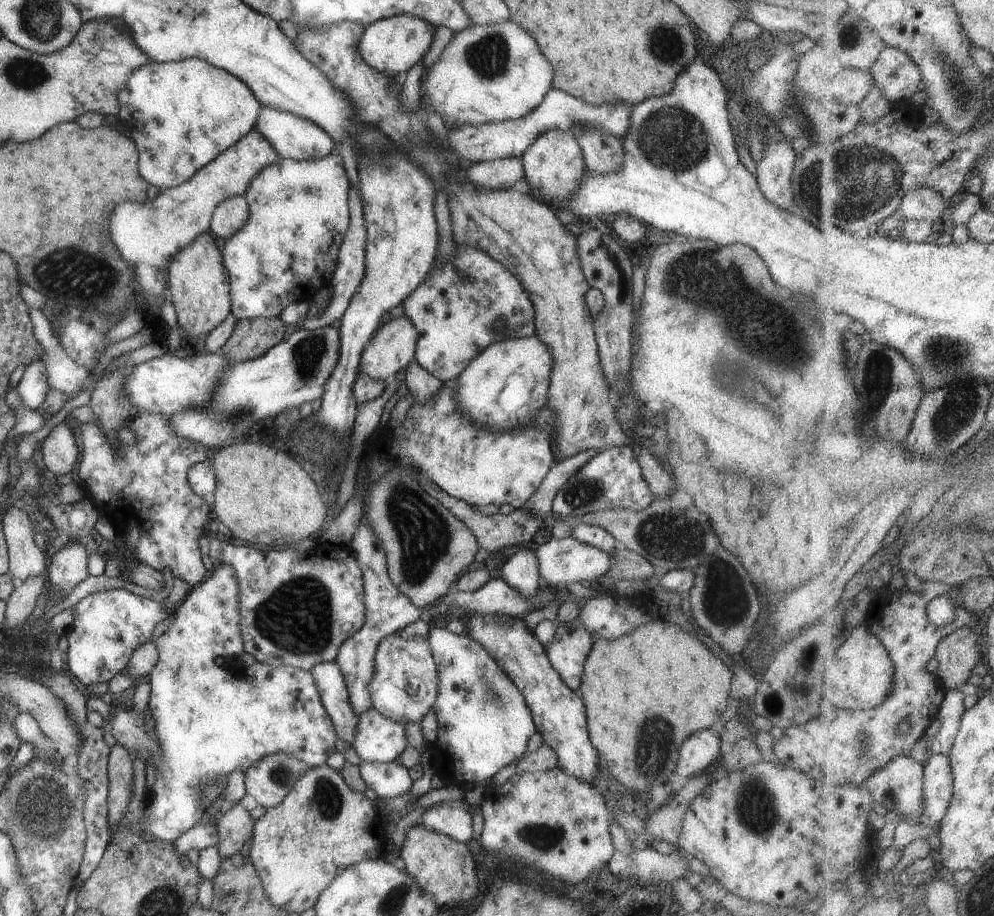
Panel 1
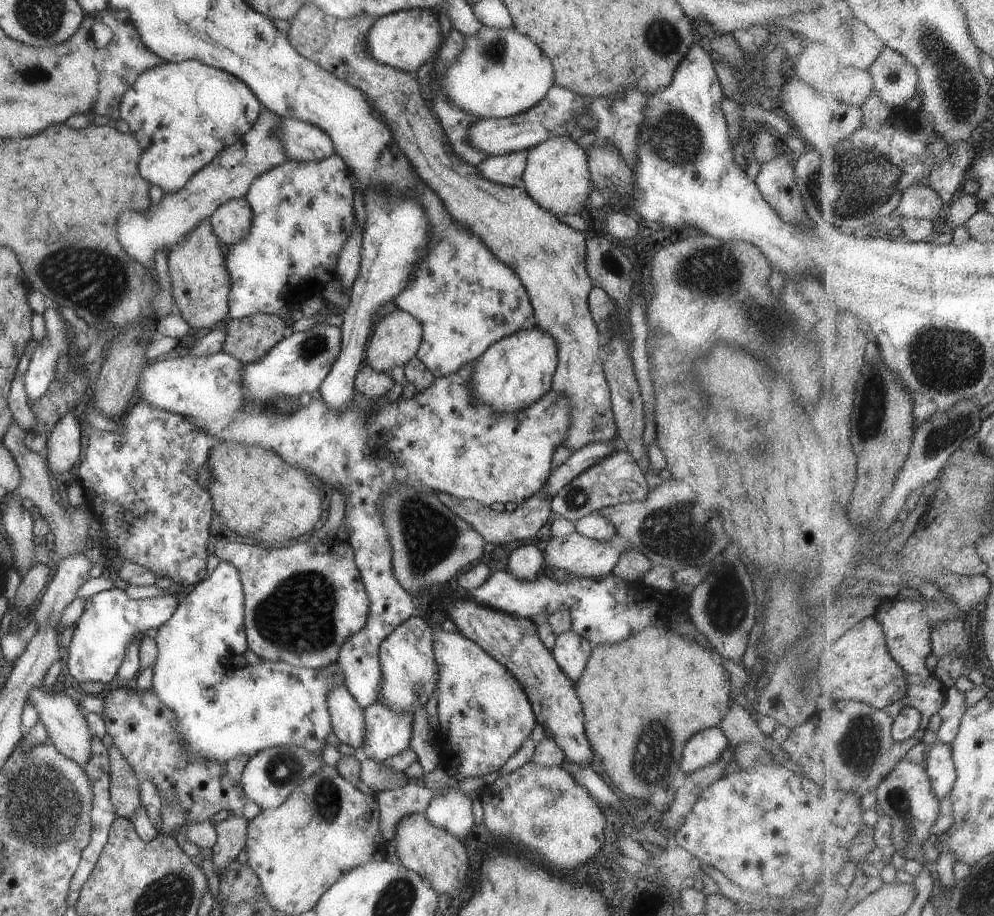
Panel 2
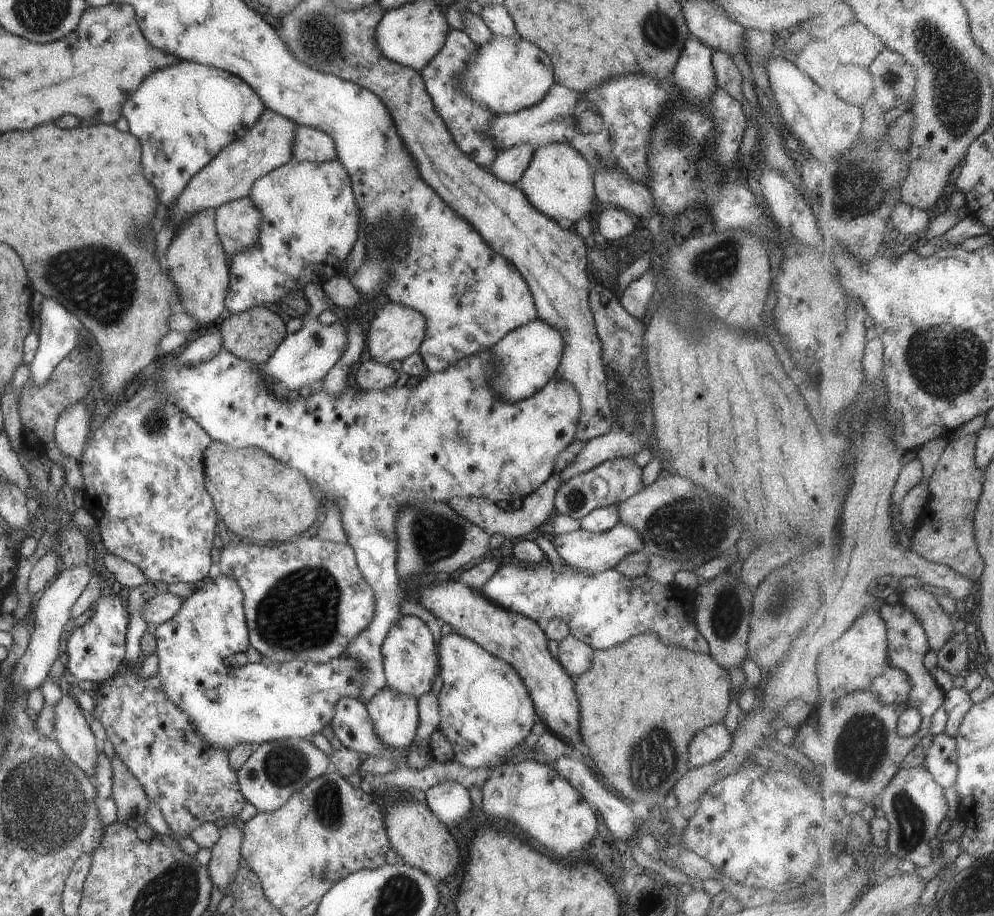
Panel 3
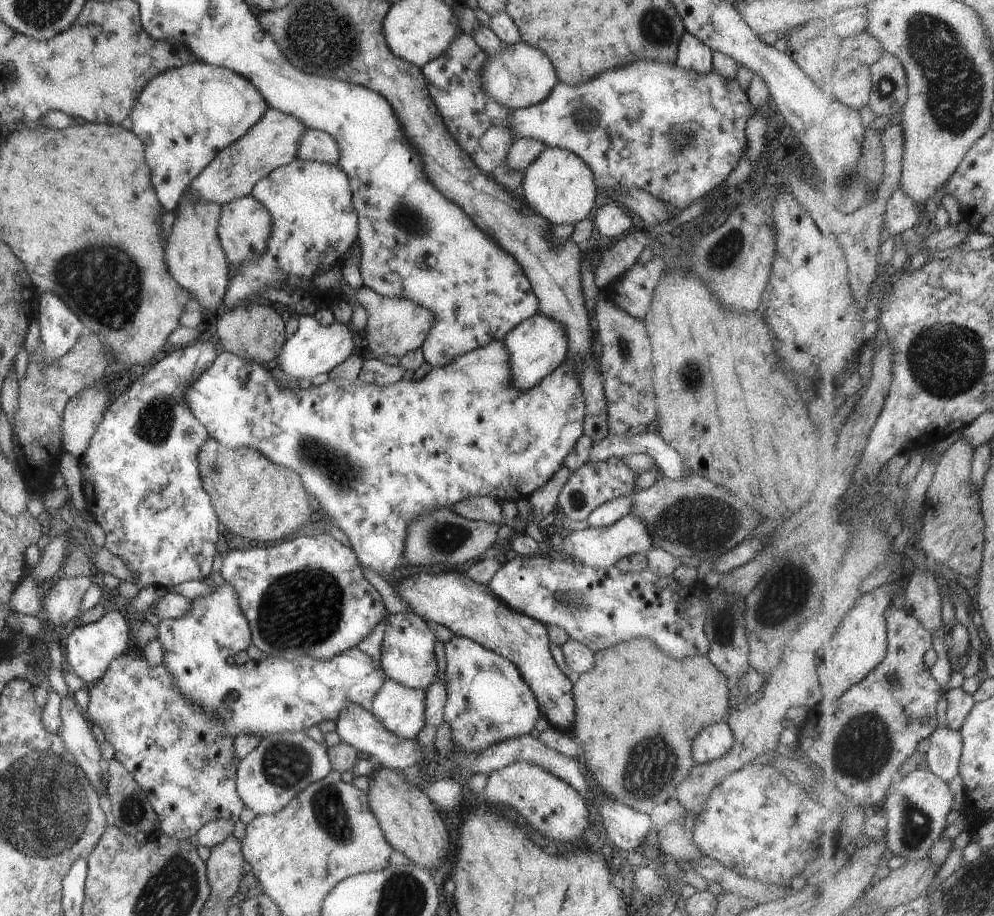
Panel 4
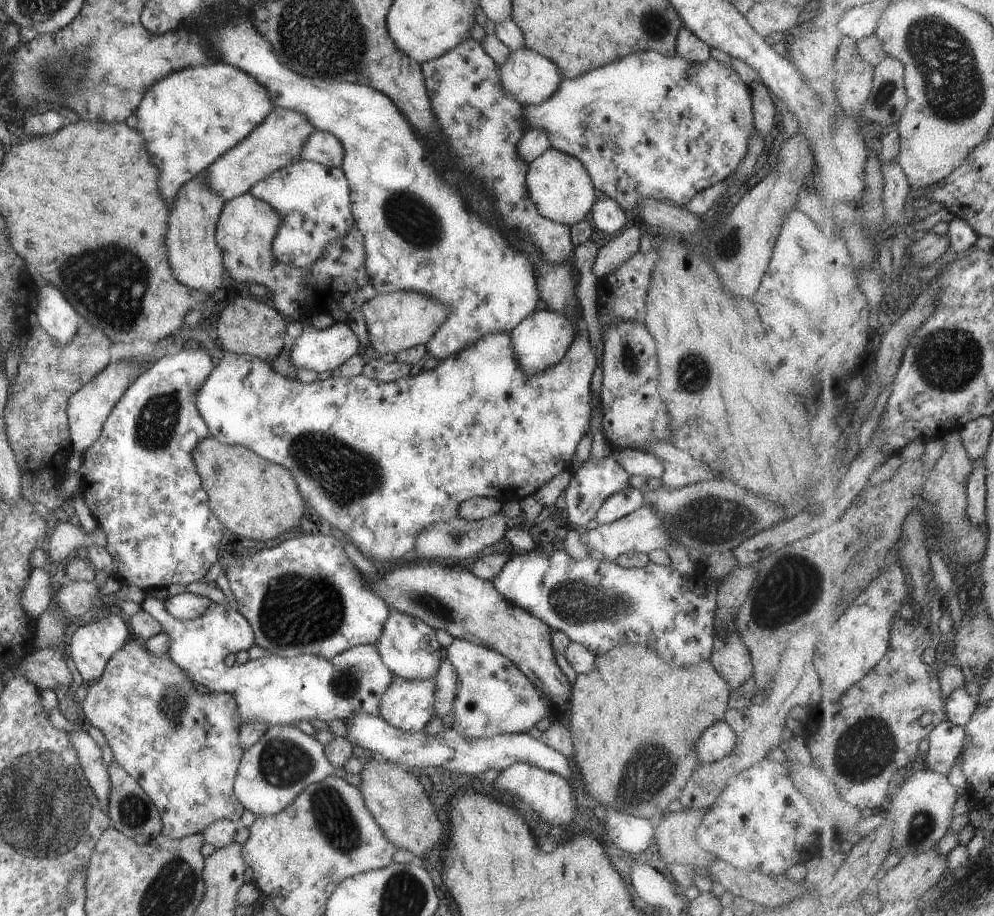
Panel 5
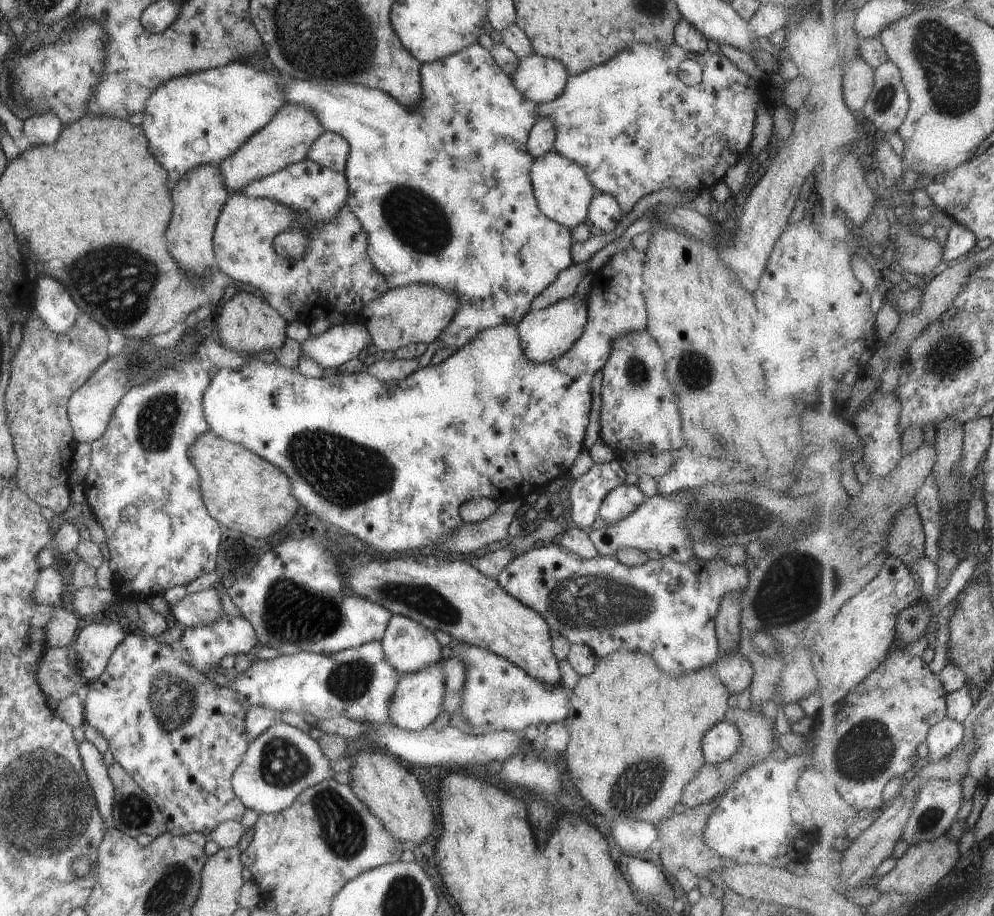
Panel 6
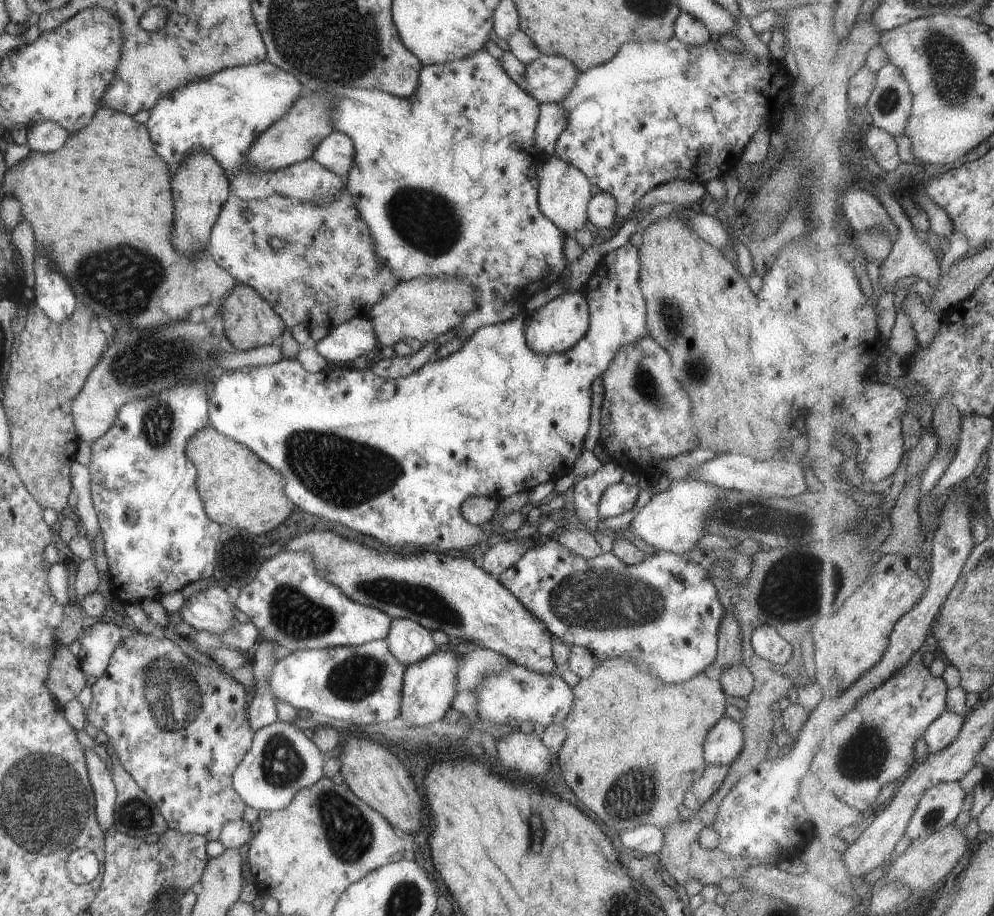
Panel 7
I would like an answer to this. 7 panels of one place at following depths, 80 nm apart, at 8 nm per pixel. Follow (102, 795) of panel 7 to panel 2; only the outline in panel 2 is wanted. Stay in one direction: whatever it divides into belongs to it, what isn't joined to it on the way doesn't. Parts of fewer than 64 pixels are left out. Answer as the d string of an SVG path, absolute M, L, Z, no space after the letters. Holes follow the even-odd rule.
M31 687L28 690L26 701L31 701L32 705L38 712L38 720L44 726L47 732L47 742L54 746L69 762L76 762L83 768L89 760L91 735L87 731L87 723L85 723L84 712L75 705L69 696L63 691L55 694L45 694L39 687Z

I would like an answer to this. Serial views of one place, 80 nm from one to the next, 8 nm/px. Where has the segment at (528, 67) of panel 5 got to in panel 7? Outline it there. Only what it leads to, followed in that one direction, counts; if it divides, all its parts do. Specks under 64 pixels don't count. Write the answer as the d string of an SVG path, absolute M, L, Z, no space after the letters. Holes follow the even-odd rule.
M539 55L524 65L525 88L538 103L560 103L571 90L579 74L565 57Z

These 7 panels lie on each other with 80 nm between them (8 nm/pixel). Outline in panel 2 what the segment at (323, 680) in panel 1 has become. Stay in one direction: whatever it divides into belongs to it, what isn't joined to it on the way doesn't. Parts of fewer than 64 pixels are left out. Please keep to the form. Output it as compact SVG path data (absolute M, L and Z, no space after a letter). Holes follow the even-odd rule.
M345 686L332 687L326 696L331 730L340 743L359 751L364 741L363 709Z

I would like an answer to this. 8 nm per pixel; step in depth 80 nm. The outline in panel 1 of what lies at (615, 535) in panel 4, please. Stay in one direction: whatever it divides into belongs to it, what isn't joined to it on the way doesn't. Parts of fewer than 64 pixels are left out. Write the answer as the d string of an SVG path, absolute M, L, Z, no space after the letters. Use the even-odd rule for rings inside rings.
M572 536L550 539L534 552L538 562L538 575L545 588L560 588L567 583L578 582L587 585L591 580L603 576L612 565L613 552L607 554L594 546L576 541Z

